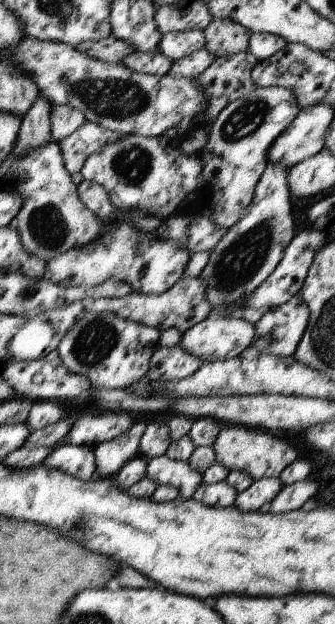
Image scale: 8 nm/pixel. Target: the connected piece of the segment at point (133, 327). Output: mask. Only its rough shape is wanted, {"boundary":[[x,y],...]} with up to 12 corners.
{"boundary":[[84,310],[55,350],[91,387],[146,376],[157,328]]}

